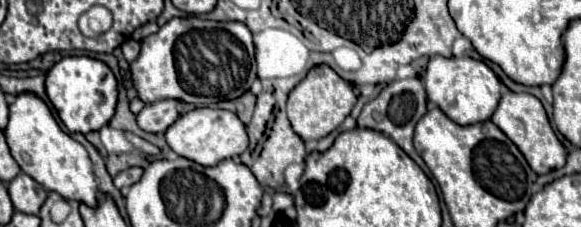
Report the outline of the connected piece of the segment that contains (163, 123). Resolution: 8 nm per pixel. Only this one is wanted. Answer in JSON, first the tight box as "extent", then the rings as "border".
{"extent":[136,100,180,134],"border":[[[158,100],[150,106],[144,106],[144,110],[136,116],[136,120],[144,132],[164,134],[178,120],[178,116],[180,114],[176,100]]]}

